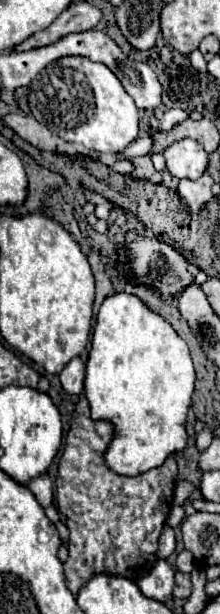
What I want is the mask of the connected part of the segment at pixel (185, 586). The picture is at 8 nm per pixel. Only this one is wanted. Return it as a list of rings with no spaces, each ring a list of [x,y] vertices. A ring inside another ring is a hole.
[[[176,572],[176,586],[174,586],[174,598],[188,598],[192,592],[190,576],[184,572]]]

